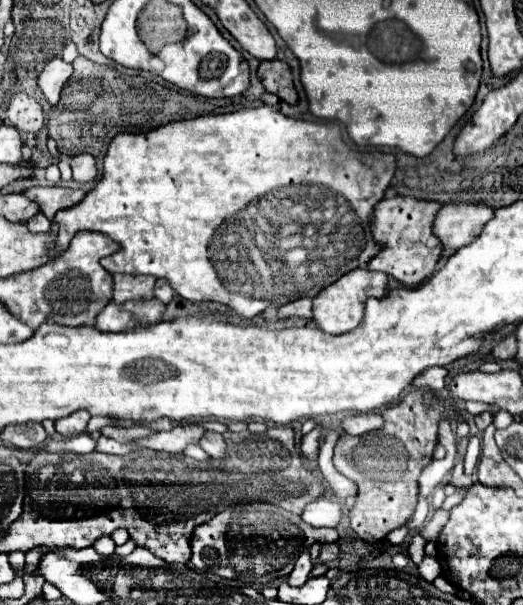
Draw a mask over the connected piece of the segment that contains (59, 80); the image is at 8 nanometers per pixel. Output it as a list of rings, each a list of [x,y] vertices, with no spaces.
[[[60,57],[50,59],[44,67],[44,71],[38,75],[38,87],[42,89],[44,97],[48,99],[48,103],[52,107],[56,107],[56,103],[60,99],[60,89],[68,81],[70,75],[72,75],[72,65],[62,61]]]

